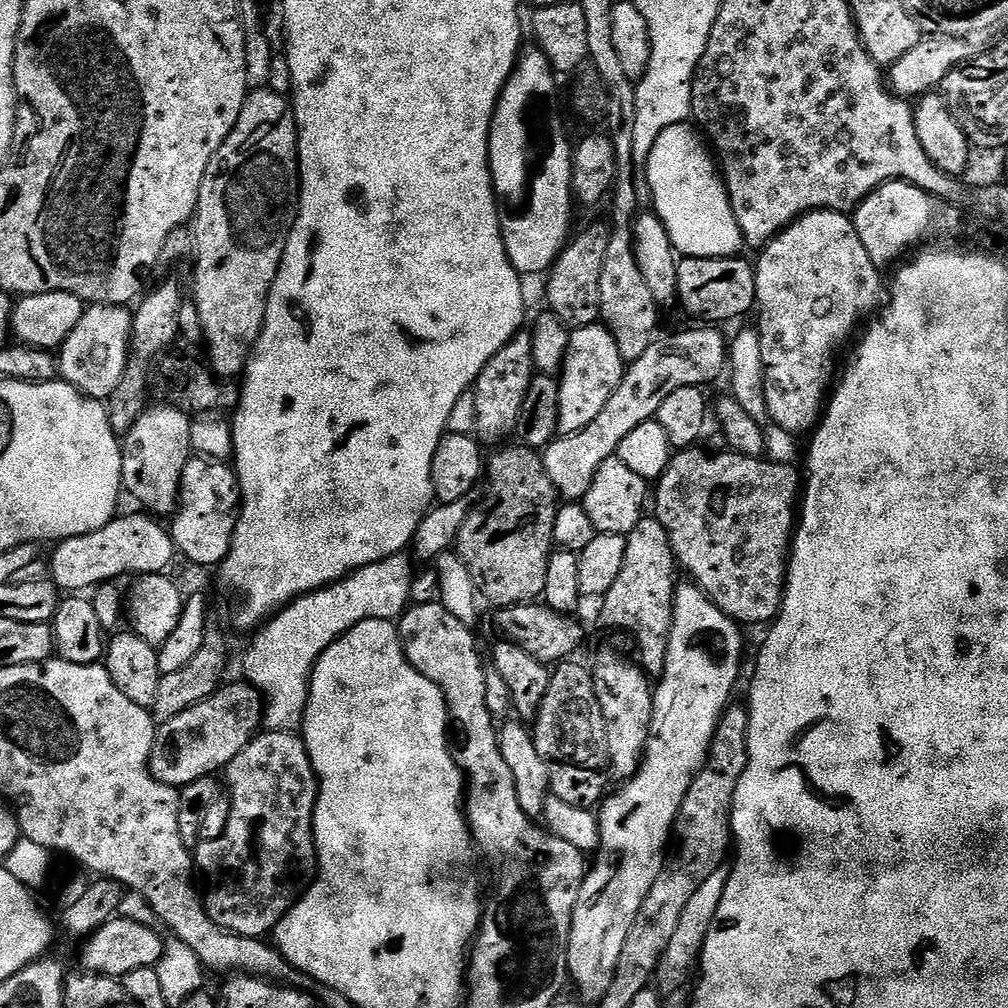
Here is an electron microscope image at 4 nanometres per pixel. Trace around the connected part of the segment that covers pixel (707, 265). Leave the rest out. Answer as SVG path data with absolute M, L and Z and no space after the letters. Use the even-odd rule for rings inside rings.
M684 258L675 265L676 294L681 304L692 316L701 316L704 322L736 320L756 307L756 270L741 258Z

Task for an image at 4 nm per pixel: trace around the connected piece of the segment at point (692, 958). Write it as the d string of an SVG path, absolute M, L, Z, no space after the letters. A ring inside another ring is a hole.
M727 867L719 868L710 874L709 878L702 882L702 886L691 895L690 902L682 910L681 921L673 937L670 938L670 946L664 951L664 956L659 959L653 976L653 983L661 996L676 995L687 989L685 986L690 980L690 972L692 970L693 973L697 967L700 949L704 947L705 938L708 937L709 930L716 920L719 900L724 893L729 874L730 870Z

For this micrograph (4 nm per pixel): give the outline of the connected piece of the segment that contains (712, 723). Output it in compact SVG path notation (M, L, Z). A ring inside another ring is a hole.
M691 582L675 585L673 598L673 626L666 650L665 672L661 674L652 694L652 725L648 731L648 745L644 747L644 760L640 769L616 793L603 801L598 812L600 822L600 847L595 853L596 865L587 869L578 902L574 906L570 938L568 939L568 974L576 983L580 996L592 1006L599 1005L610 990L618 966L618 957L626 943L626 934L642 910L650 886L658 878L666 863L664 851L669 851L674 836L676 816L680 813L686 790L708 761L708 751L720 721L720 715L729 707L736 679L740 676L740 655L744 640L740 637L741 625L726 615L698 585Z

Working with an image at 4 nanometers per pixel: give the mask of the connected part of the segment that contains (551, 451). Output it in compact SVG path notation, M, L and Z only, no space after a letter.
M700 327L704 328L698 329L697 332L676 332L673 336L662 337L663 335L661 335L659 338L653 339L652 344L646 346L642 358L631 361L625 367L622 382L616 387L614 394L610 394L610 402L606 402L606 406L602 406L598 418L594 418L594 422L590 422L590 426L582 426L582 430L557 435L552 443L543 449L542 455L546 474L556 488L557 493L565 501L583 501L585 494L588 493L594 482L594 474L598 474L602 462L606 462L616 455L618 446L622 446L622 438L626 438L626 434L630 434L630 430L642 426L642 422L653 419L656 411L662 406L662 402L667 396L674 394L674 390L708 386L711 380L716 380L719 376L721 379L725 375L728 366L729 341L726 336L724 340L723 334L716 329L719 327Z

